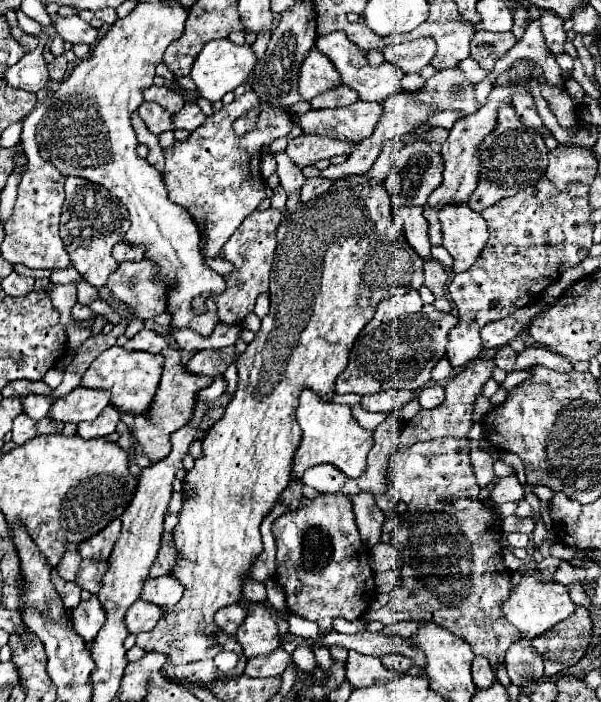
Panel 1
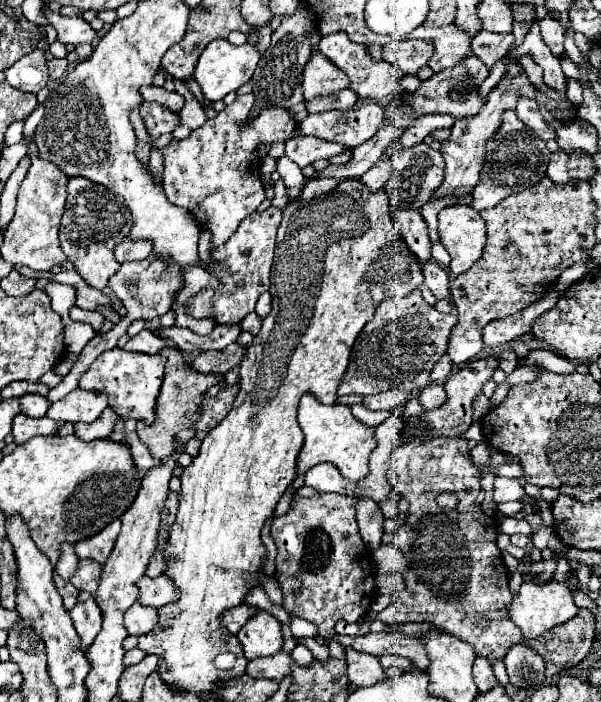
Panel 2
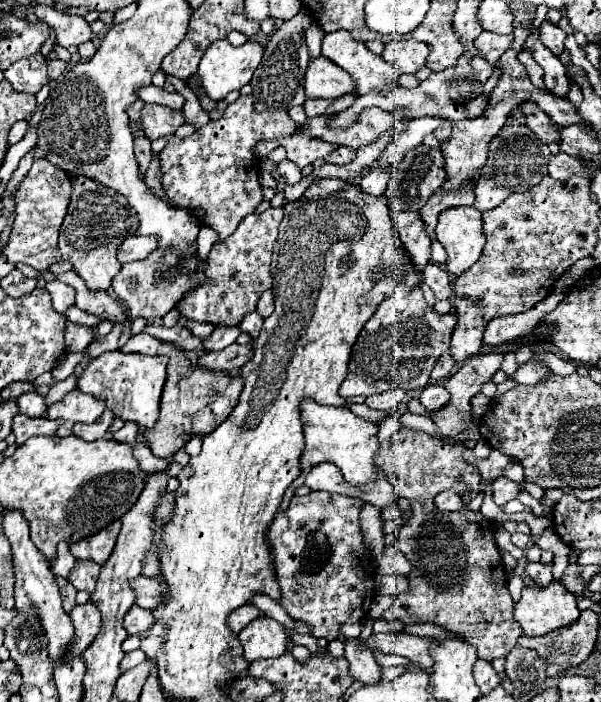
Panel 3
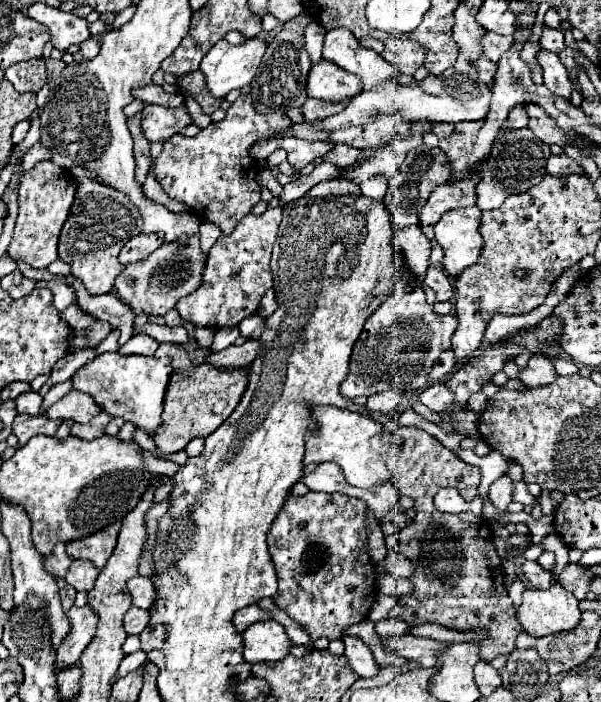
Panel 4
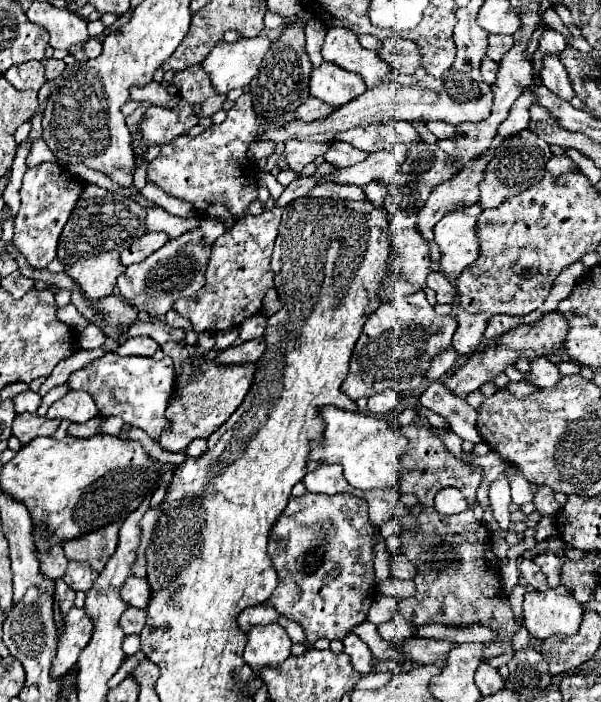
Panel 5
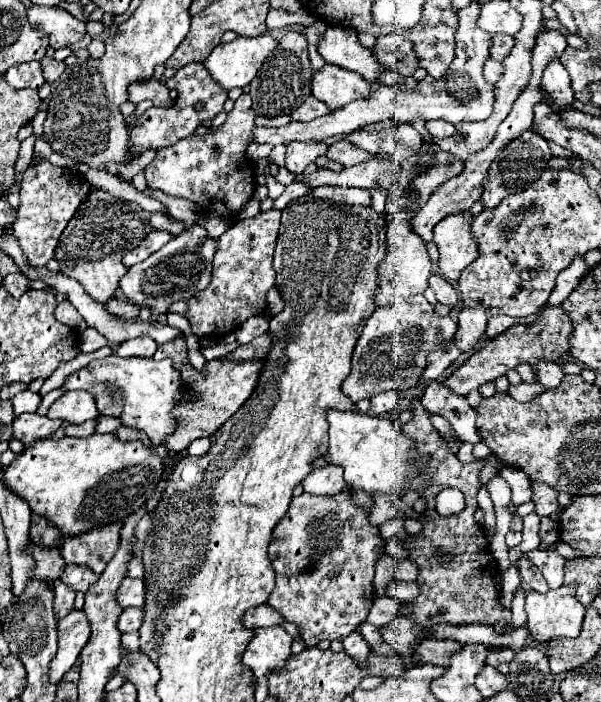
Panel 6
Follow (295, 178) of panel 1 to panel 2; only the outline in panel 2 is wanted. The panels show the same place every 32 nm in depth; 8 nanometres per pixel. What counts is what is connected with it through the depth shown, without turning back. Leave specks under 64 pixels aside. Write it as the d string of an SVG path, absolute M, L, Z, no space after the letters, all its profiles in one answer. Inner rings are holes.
M282 156L280 160L277 160L276 171L279 173L280 178L284 180L286 188L294 188L294 186L298 186L298 184L304 182L302 170L292 160L288 160L286 156Z

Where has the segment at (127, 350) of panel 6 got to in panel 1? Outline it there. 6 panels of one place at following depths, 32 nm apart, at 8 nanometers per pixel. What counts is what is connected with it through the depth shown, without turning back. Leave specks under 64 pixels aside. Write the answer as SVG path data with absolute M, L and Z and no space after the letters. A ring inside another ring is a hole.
M142 328L134 338L130 338L124 344L124 348L126 350L140 350L140 352L150 352L150 354L160 354L164 348L168 348L168 340L166 340L166 336L162 336L154 330Z

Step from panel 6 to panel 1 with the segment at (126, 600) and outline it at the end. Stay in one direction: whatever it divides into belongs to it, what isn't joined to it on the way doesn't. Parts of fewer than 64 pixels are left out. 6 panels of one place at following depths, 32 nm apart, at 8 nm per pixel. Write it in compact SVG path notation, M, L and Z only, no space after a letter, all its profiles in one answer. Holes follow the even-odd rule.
M172 576L144 580L144 588L140 594L144 602L150 602L156 606L174 606L176 600L180 600L180 596L182 596L182 584L178 584L176 578Z

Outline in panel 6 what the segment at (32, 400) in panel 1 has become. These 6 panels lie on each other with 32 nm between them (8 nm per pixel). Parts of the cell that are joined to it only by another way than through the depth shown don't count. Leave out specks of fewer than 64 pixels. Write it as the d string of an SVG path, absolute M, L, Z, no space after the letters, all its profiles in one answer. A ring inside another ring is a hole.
M24 390L12 398L12 406L14 406L16 416L20 416L24 412L36 412L38 404L40 404L40 394L34 394L32 390Z

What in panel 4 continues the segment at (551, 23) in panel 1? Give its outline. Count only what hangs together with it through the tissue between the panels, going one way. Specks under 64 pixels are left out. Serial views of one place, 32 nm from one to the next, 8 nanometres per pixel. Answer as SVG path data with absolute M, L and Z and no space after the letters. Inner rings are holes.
M544 26L542 38L540 38L540 48L560 54L564 50L564 32L562 30L554 30L550 26Z

